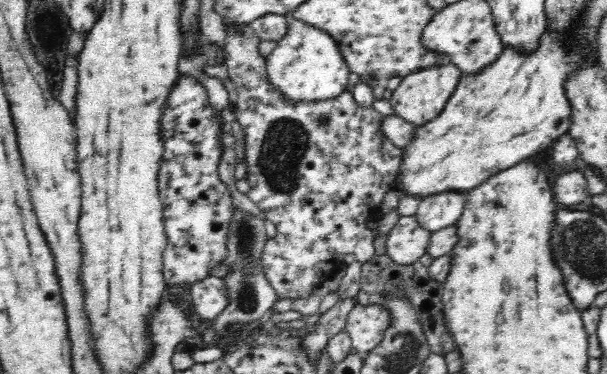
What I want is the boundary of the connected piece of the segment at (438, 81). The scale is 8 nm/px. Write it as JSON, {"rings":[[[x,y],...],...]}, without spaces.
{"rings":[[[446,63],[446,65],[428,67],[428,69],[422,69],[422,71],[416,71],[416,73],[404,77],[400,87],[393,91],[389,99],[395,114],[415,126],[421,126],[430,121],[436,113],[439,114],[448,95],[454,91],[454,87],[458,83],[458,69],[454,69],[454,67],[455,65]]]}

